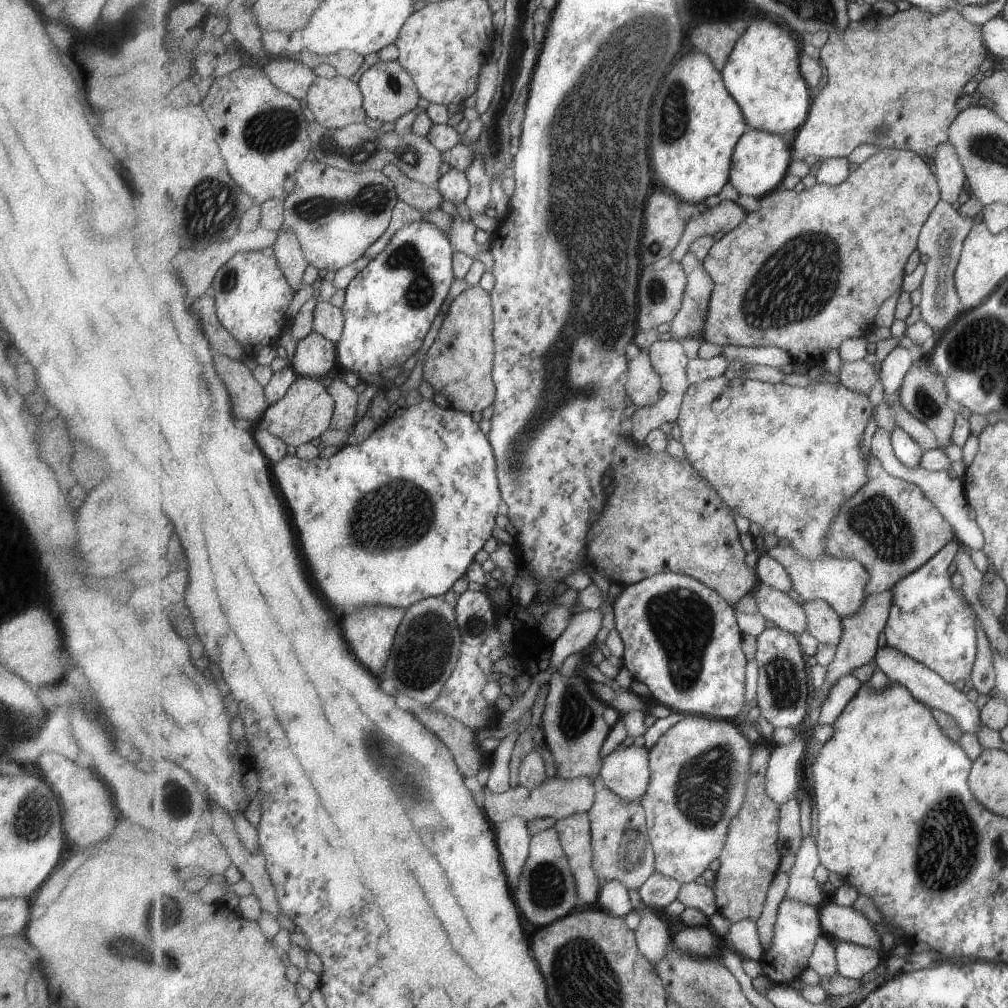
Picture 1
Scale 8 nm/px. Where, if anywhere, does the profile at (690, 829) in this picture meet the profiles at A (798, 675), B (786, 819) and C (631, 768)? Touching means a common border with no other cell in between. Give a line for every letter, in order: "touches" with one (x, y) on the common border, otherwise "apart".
A: apart
B: apart
C: touches (650, 775)

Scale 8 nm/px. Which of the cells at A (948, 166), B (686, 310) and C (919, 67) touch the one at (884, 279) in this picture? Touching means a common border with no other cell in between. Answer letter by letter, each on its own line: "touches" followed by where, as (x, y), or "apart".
A: touches (939, 185)
B: touches (711, 297)
C: touches (906, 150)

